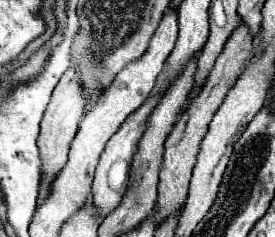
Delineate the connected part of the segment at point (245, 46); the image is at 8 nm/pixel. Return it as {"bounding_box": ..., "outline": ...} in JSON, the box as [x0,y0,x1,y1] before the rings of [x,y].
{"bounding_box":[157,21,253,221],"outline":[[[239,21],[235,31],[231,33],[231,37],[227,39],[223,51],[217,55],[217,61],[215,61],[213,69],[209,71],[203,87],[191,99],[187,109],[183,109],[183,113],[179,115],[179,121],[173,127],[173,133],[165,141],[165,155],[163,155],[163,167],[161,167],[161,173],[159,173],[159,197],[157,197],[157,209],[159,209],[161,221],[185,205],[191,171],[193,171],[193,165],[195,165],[195,157],[199,153],[199,143],[205,137],[207,127],[209,127],[215,111],[223,103],[227,91],[235,85],[239,73],[245,69],[245,63],[249,61],[251,55],[253,55],[251,29],[247,29],[247,25],[243,21]]]}

